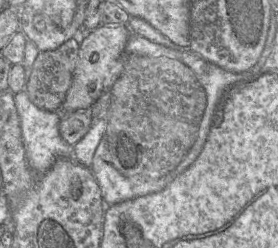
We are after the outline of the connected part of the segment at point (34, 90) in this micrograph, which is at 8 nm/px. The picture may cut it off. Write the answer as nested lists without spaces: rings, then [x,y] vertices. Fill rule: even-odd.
[[[71,38],[56,50],[40,52],[25,91],[39,109],[61,112],[79,57],[80,44]]]

